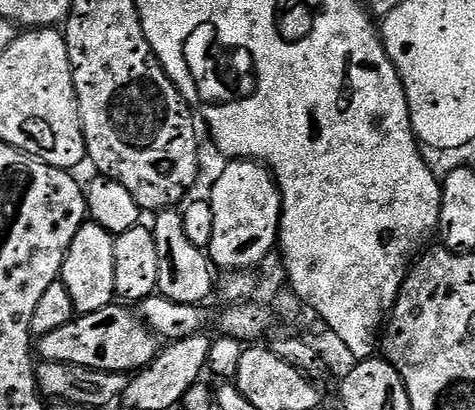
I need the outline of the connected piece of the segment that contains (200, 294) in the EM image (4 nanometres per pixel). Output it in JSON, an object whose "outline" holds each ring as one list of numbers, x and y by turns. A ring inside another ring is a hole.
{"outline":[[166,209,159,211,152,216,152,219,151,230,155,237,155,249,159,253,159,281,157,282,157,291,163,297,167,297,171,301,179,301,183,305,204,304,206,302,204,299,213,291,213,274,215,274,215,268,208,254,202,248,196,247,191,242,191,237,187,237,180,210]]}

